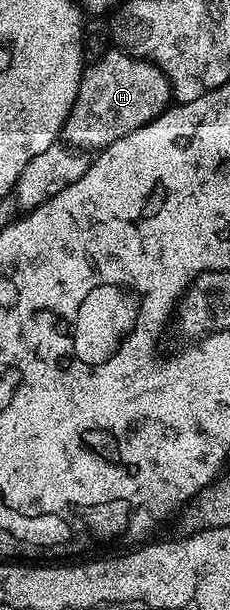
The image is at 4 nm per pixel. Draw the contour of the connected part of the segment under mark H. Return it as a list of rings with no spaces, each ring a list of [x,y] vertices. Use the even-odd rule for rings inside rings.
[[[110,49],[100,57],[96,63],[88,62],[83,69],[83,76],[77,89],[77,97],[73,101],[73,109],[63,126],[62,142],[68,147],[77,147],[88,153],[98,152],[100,149],[133,133],[133,129],[141,129],[149,121],[153,121],[160,113],[172,106],[173,96],[171,83],[147,59],[139,59],[135,55],[128,55],[122,49]]]

